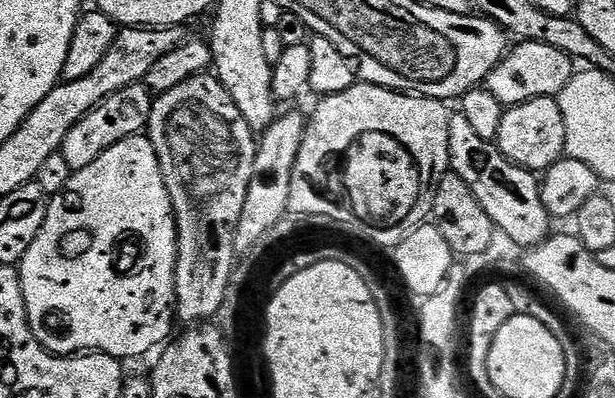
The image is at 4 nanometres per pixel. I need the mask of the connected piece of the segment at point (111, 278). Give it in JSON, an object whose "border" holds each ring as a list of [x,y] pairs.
{"border":[[[147,135],[126,138],[107,148],[98,158],[94,158],[90,166],[73,172],[64,195],[53,196],[48,200],[48,213],[42,222],[42,230],[38,230],[38,238],[34,238],[30,250],[26,250],[26,254],[20,259],[18,271],[28,325],[32,327],[36,341],[47,352],[66,357],[71,357],[73,354],[104,352],[108,356],[115,356],[121,362],[127,362],[135,356],[144,356],[147,352],[155,353],[173,335],[172,324],[174,325],[176,302],[176,216],[172,212],[170,194],[164,185],[158,154]]]}

